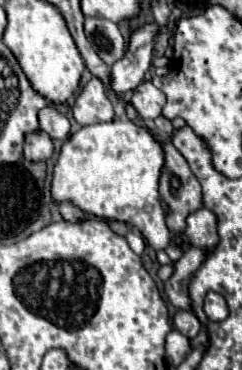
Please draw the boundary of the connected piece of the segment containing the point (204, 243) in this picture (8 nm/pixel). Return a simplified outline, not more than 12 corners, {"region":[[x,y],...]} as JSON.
{"region":[[189,214],[185,236],[191,246],[213,250],[219,242],[215,214]]}

